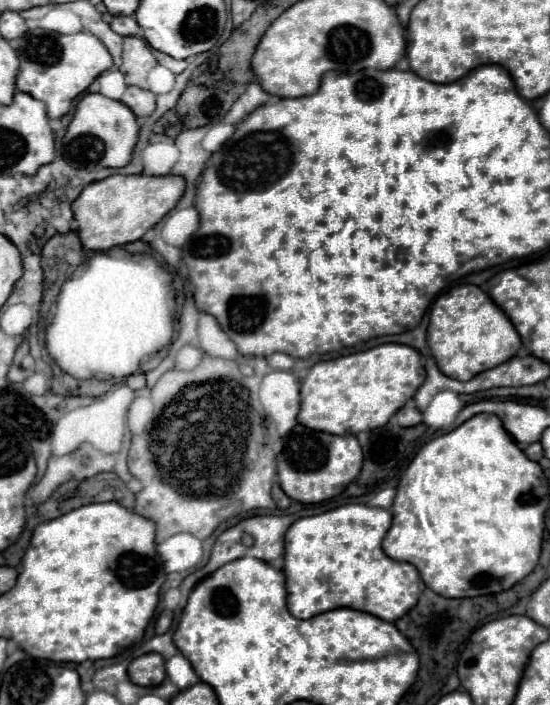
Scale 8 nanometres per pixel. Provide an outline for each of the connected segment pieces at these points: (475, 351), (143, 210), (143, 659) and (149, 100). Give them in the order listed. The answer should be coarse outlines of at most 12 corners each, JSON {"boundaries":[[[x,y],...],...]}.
{"boundaries":[[[475,284],[443,292],[427,344],[443,374],[515,358],[519,332]],[[115,174],[71,204],[85,250],[141,240],[181,176]],[[143,654],[129,664],[129,678],[139,686],[165,680],[165,658]],[[129,86],[121,102],[137,118],[155,112],[155,94]]]}

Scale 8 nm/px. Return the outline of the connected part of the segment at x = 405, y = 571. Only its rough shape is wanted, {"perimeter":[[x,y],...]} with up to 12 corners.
{"perimeter":[[365,504],[285,534],[287,608],[395,622],[419,572],[381,550],[391,512]]}

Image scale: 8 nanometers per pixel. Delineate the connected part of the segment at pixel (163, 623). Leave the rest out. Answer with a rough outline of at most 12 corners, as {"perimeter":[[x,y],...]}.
{"perimeter":[[163,610],[155,622],[157,634],[167,632],[173,612]]}

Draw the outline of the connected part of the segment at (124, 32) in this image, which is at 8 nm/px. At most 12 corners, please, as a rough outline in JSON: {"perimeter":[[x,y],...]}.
{"perimeter":[[113,16],[111,30],[121,36],[137,36],[133,16]]}

